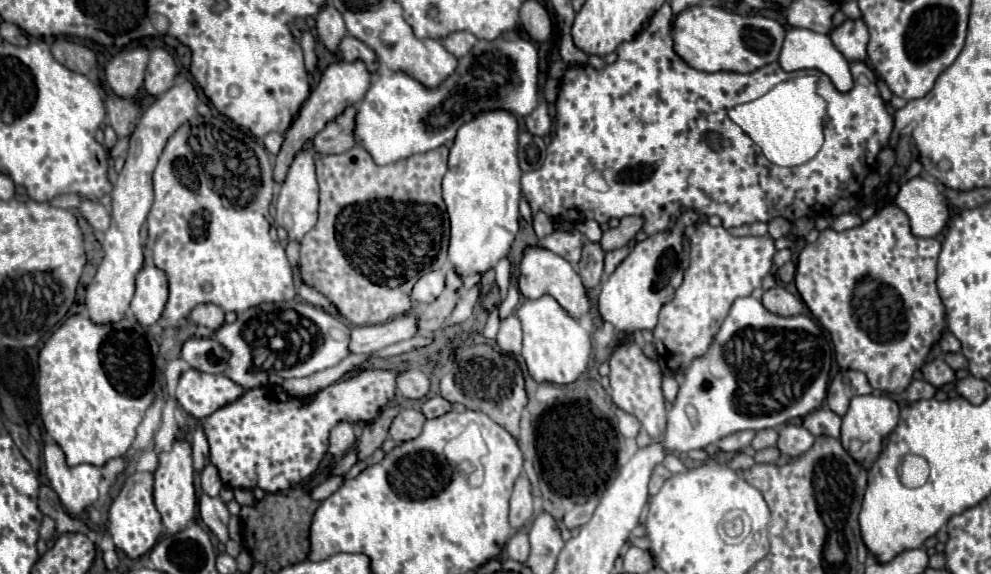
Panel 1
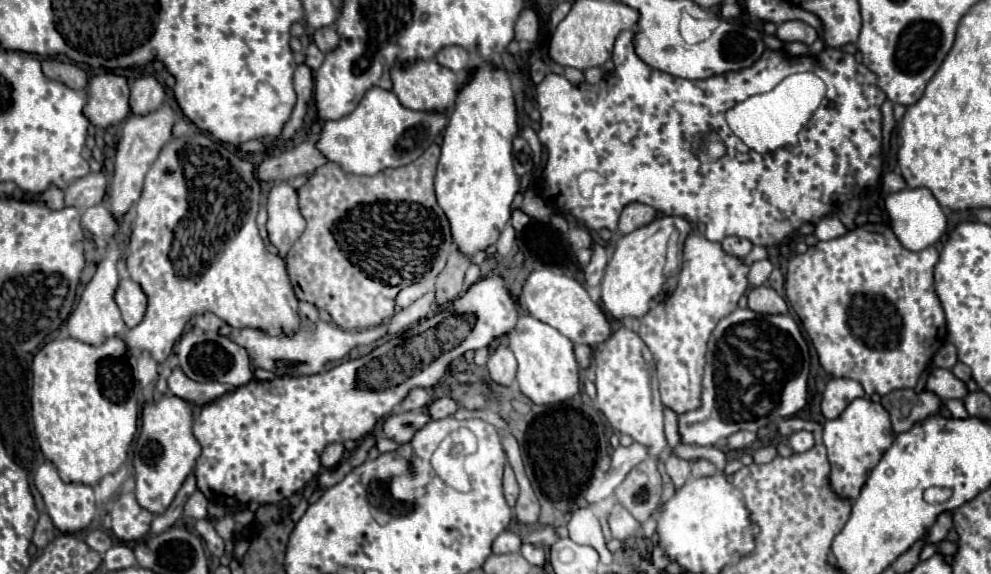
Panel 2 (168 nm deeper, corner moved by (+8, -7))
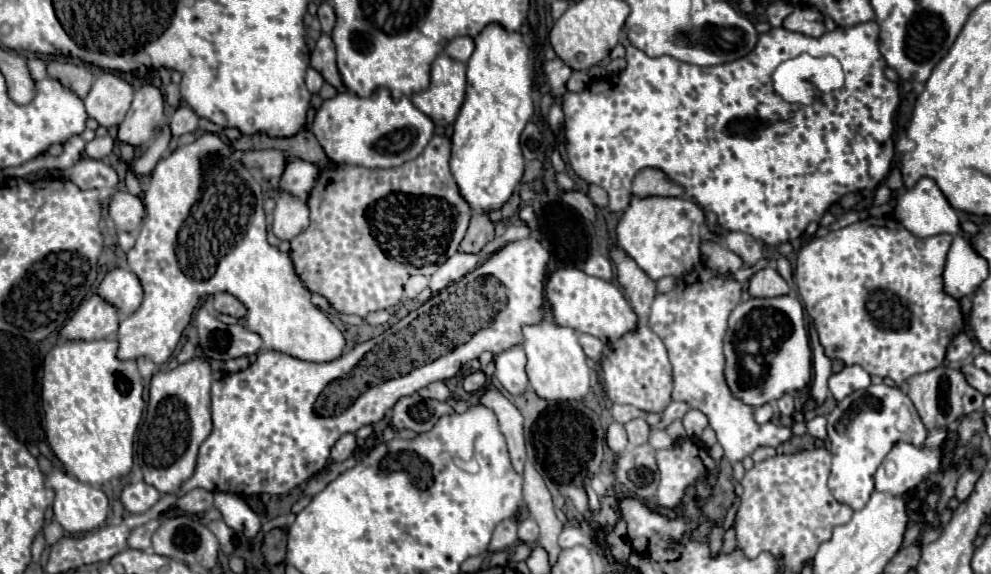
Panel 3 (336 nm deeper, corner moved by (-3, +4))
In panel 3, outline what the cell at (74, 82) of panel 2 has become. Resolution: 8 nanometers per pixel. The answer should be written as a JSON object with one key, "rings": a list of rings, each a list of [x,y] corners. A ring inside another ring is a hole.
{"rings":[[[51,60],[47,64],[47,76],[59,80],[63,86],[67,86],[73,94],[79,94],[79,98],[85,98],[91,90],[93,76],[85,66],[77,66],[71,62],[59,62]]]}

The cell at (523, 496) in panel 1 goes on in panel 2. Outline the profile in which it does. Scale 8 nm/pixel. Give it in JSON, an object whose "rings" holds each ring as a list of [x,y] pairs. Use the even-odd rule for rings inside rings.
{"rings":[[[506,465],[506,469],[504,469],[504,497],[506,497],[506,501],[508,501],[510,507],[516,505],[518,491],[520,491],[520,489],[518,489],[516,479],[514,479],[514,473],[512,473],[510,465]]]}

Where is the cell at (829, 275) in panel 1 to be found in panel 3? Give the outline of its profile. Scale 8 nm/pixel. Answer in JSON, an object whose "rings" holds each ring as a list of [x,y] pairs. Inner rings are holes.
{"rings":[[[869,216],[805,244],[797,256],[795,280],[800,301],[813,318],[827,358],[841,360],[847,366],[859,364],[869,374],[891,378],[897,386],[915,374],[941,366],[949,342],[963,332],[965,324],[959,302],[943,294],[941,274],[949,246],[951,234],[937,234],[921,240],[889,216]]]}

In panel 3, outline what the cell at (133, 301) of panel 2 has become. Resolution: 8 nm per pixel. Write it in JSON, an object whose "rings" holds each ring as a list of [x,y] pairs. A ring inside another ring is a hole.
{"rings":[[[115,268],[103,278],[97,294],[101,298],[107,298],[107,302],[111,302],[111,306],[119,310],[121,318],[133,314],[143,300],[143,288],[139,278],[131,270],[123,268]]]}

